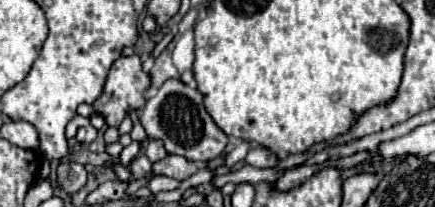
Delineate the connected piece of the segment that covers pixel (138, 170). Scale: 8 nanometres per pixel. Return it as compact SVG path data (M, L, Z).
M138 155L138 157L134 157L132 161L130 161L130 167L128 167L128 171L130 171L130 175L132 175L132 181L134 179L144 179L144 177L148 177L152 171L152 161L146 157L146 155Z

